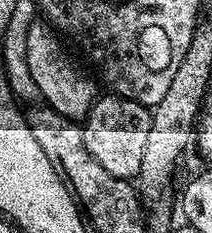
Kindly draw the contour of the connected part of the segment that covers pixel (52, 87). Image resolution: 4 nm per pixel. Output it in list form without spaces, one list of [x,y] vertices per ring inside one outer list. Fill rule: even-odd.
[[[34,22],[27,31],[28,69],[39,86],[41,100],[68,120],[81,122],[93,109],[93,101],[98,99],[99,91],[93,85],[92,78],[79,65],[73,64],[60,42],[58,33],[48,23]]]

